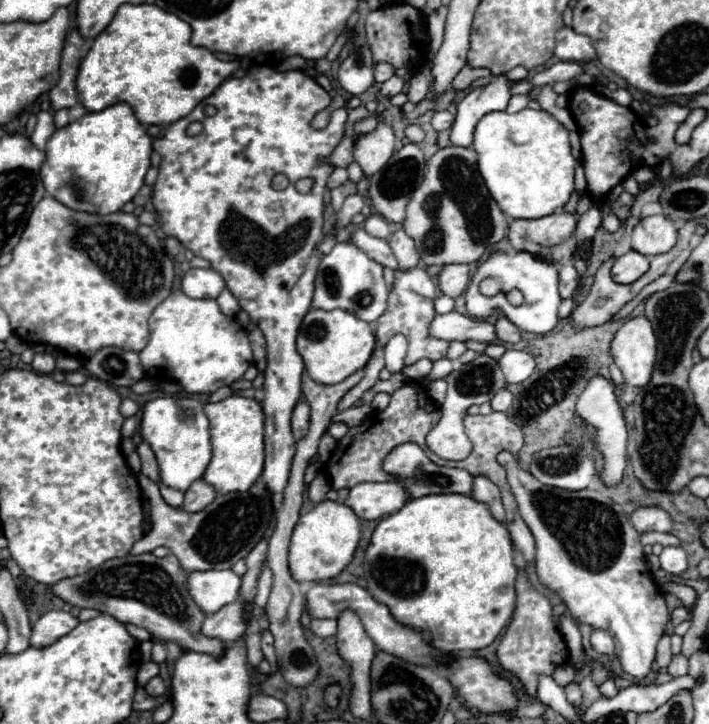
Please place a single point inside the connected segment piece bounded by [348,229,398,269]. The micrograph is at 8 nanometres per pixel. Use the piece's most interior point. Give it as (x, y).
(378, 249)

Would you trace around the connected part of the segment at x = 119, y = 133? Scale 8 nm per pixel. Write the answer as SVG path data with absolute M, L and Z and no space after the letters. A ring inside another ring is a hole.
M116 103L98 113L86 113L74 123L68 123L62 129L56 129L46 145L46 161L42 165L40 177L46 193L56 197L62 205L68 205L76 211L86 213L116 213L128 201L134 199L138 189L144 185L144 175L150 169L152 137L146 133L144 125L136 121L130 105Z

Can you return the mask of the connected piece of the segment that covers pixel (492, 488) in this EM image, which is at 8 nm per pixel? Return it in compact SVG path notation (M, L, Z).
M476 475L474 477L474 483L472 483L472 493L470 493L472 499L476 501L482 501L482 503L488 503L490 509L492 509L492 515L504 523L504 507L502 507L502 493L500 489L488 481L488 477L484 475Z

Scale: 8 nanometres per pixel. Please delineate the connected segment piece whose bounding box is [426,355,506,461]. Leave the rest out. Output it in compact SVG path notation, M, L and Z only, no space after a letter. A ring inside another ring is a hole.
M480 355L472 363L462 365L462 369L452 371L446 377L446 381L448 381L448 393L446 393L446 399L440 407L442 409L442 419L428 433L426 445L432 453L436 453L442 459L456 459L456 461L459 461L463 460L464 457L468 457L468 453L472 450L472 443L464 433L464 417L468 413L468 407L470 405L480 405L480 403L486 403L488 399L492 399L506 385L506 381L504 381L504 375L502 375L498 363L488 355Z

